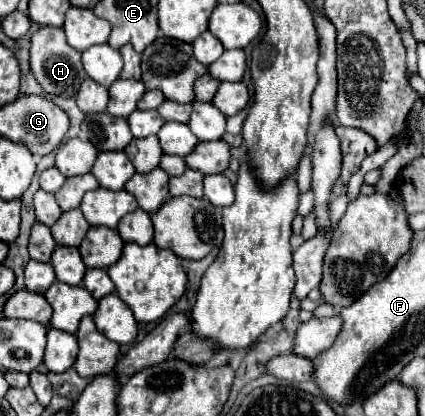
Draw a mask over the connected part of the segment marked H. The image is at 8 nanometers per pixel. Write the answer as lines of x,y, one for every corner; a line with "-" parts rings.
41,27
31,37
31,71
39,85
53,95
75,97
79,85
85,79
85,71
81,65
81,53
65,43
65,33
59,27

